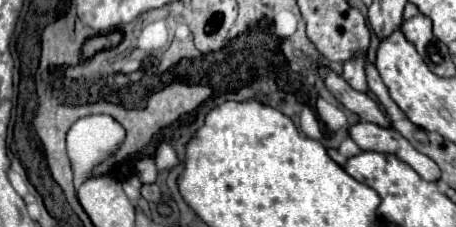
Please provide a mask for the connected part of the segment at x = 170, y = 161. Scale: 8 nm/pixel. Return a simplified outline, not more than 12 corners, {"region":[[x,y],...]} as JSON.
{"region":[[171,145],[157,147],[155,163],[159,169],[169,171],[179,165],[177,153]]}

